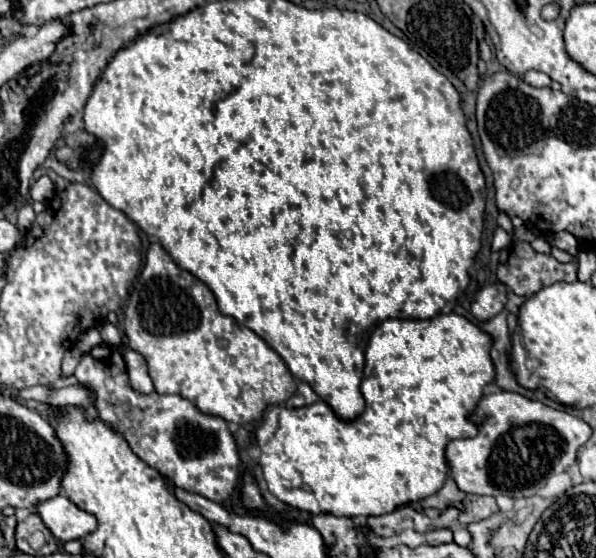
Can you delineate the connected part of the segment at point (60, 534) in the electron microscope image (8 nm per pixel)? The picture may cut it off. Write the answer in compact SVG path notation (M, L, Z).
M57 494L55 498L49 498L45 502L39 502L35 508L43 524L59 542L81 540L85 534L97 528L97 520L91 514L79 510L63 494Z

